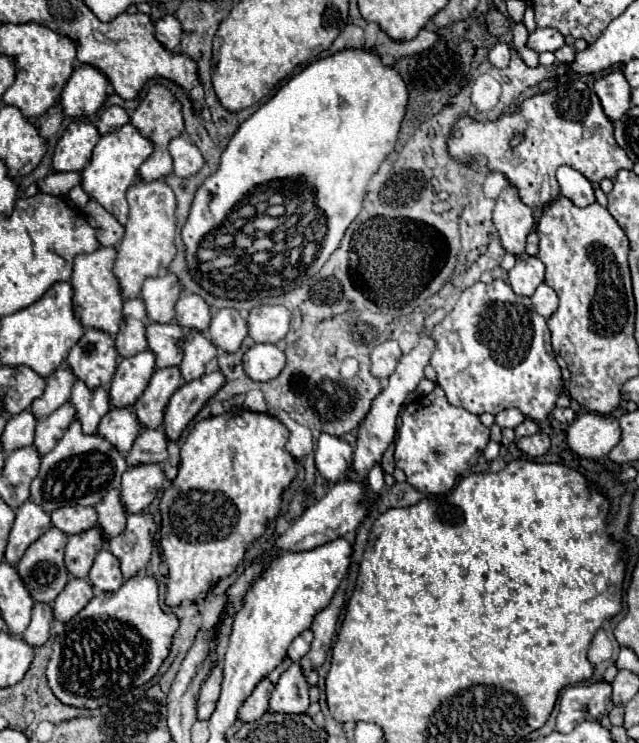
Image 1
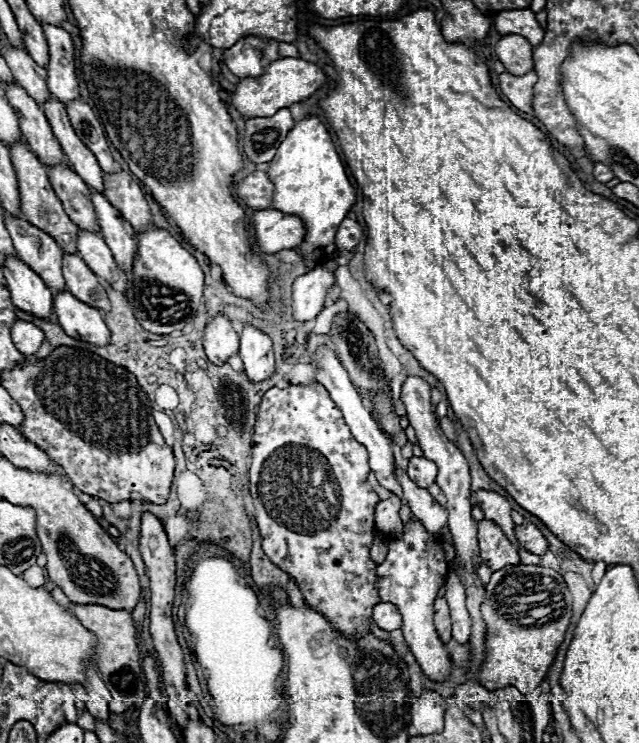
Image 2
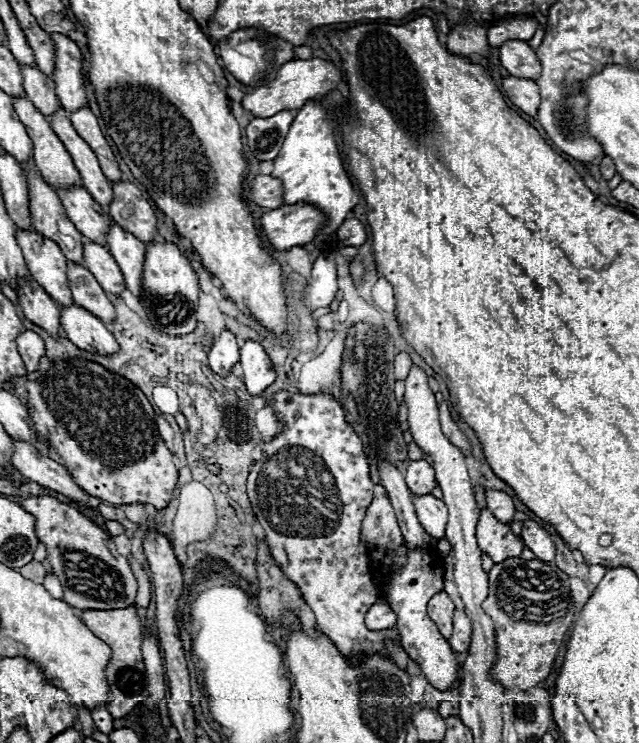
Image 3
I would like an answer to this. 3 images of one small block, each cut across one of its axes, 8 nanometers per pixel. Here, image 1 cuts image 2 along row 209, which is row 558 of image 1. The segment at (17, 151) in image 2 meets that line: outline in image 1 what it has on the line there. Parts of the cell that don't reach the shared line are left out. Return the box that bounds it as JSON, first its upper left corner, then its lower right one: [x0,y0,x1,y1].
[16,528,68,604]

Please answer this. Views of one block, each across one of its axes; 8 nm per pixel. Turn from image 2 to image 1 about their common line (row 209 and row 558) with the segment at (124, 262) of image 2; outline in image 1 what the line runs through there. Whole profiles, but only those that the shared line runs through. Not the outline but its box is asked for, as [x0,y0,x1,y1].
[88,548,124,592]

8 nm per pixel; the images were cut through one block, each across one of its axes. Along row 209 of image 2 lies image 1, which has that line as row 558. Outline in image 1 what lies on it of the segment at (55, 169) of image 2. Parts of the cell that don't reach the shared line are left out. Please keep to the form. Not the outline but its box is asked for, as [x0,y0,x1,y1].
[64,526,104,578]

